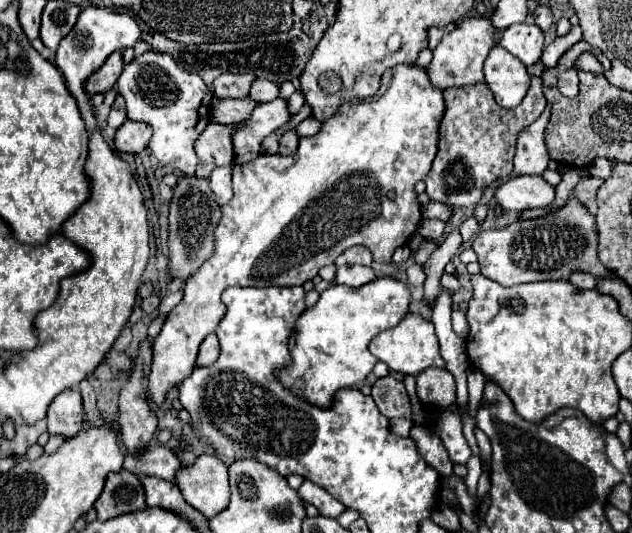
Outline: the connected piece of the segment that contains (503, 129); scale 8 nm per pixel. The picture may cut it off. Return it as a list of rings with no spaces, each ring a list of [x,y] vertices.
[[[531,78],[527,96],[511,110],[497,106],[491,90],[483,82],[445,90],[445,106],[447,110],[439,126],[439,152],[425,178],[425,192],[433,202],[449,204],[453,208],[477,206],[489,184],[511,176],[519,130],[527,128],[543,114],[547,102],[543,98],[541,78]]]

